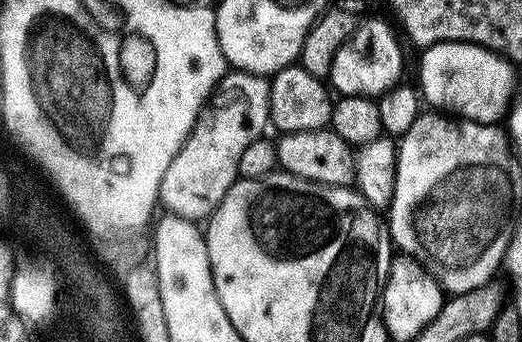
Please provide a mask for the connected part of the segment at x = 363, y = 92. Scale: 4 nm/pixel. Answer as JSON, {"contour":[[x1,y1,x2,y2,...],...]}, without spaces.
{"contour":[[367,20,358,25,351,37,337,50,337,58,333,58,329,84,339,96,370,96,378,98,389,89,400,83,399,75,403,72,403,52,395,41,395,36,379,20]]}

